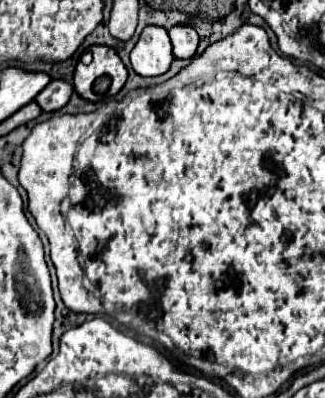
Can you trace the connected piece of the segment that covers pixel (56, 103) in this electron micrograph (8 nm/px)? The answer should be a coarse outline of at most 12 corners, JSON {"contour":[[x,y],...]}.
{"contour":[[55,79],[35,97],[43,111],[67,105],[71,83]]}

